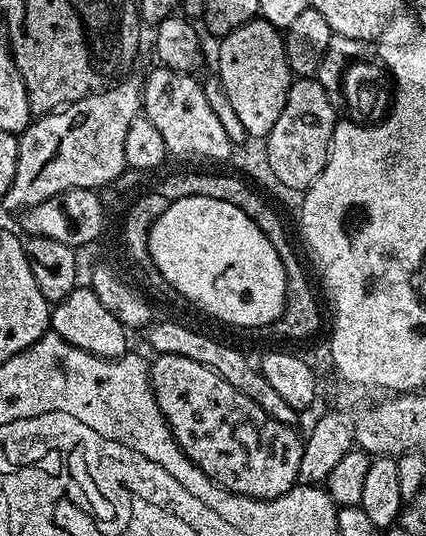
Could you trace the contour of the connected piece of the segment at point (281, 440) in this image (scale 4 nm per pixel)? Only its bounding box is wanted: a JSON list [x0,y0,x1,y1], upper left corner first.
[150,354,304,499]

